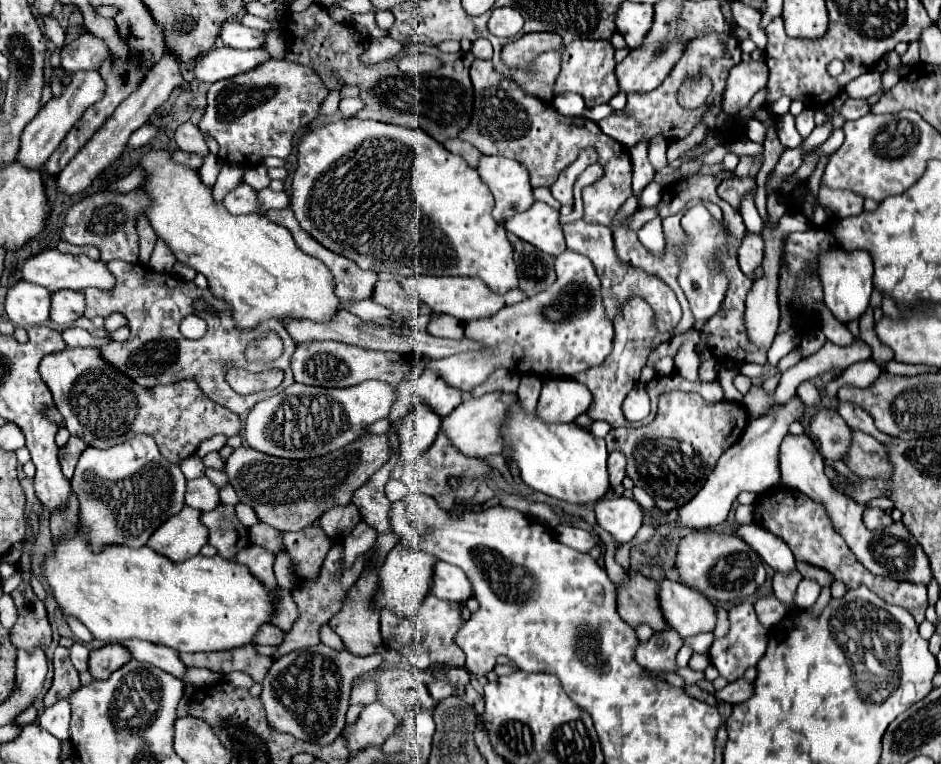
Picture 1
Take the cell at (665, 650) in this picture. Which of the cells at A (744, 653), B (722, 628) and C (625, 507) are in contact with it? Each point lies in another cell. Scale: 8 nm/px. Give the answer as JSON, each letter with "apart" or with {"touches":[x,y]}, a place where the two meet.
{"A":"apart","B":"apart","C":"apart"}

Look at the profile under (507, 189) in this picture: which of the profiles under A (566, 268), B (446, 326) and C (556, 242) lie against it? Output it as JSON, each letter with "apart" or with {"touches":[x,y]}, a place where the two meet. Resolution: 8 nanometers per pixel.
{"A":"apart","B":"apart","C":{"touches":[519,213]}}

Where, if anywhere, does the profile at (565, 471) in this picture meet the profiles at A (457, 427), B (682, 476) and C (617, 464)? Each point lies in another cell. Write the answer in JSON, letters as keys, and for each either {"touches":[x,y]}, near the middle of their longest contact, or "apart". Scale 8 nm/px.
{"A":{"touches":[502,426]},"B":{"touches":[606,446]},"C":{"touches":[607,471]}}

